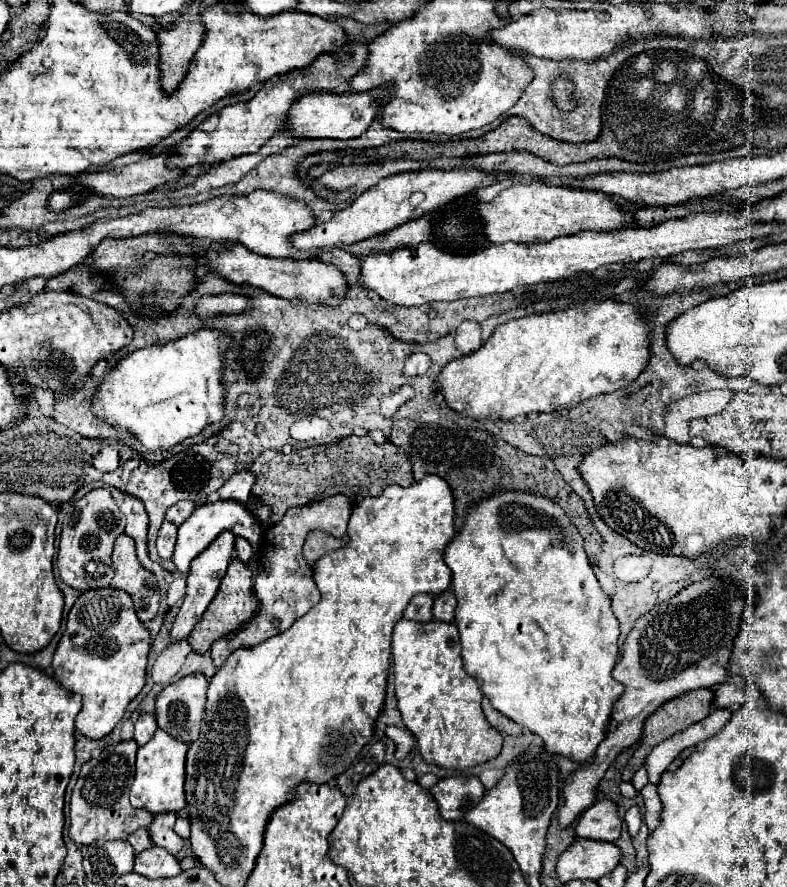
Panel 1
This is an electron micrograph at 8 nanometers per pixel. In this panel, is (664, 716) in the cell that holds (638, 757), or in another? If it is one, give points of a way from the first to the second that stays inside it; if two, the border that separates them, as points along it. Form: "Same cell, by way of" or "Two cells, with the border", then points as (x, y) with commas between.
Same cell, by way of (649, 735)

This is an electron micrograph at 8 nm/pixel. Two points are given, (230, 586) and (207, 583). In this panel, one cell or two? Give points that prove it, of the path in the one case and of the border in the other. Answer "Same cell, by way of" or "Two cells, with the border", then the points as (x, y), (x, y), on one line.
Two cells, with the border (188, 639), (189, 633), (202, 619), (205, 609), (216, 597), (220, 582), (225, 576), (228, 564), (230, 564), (234, 556)

